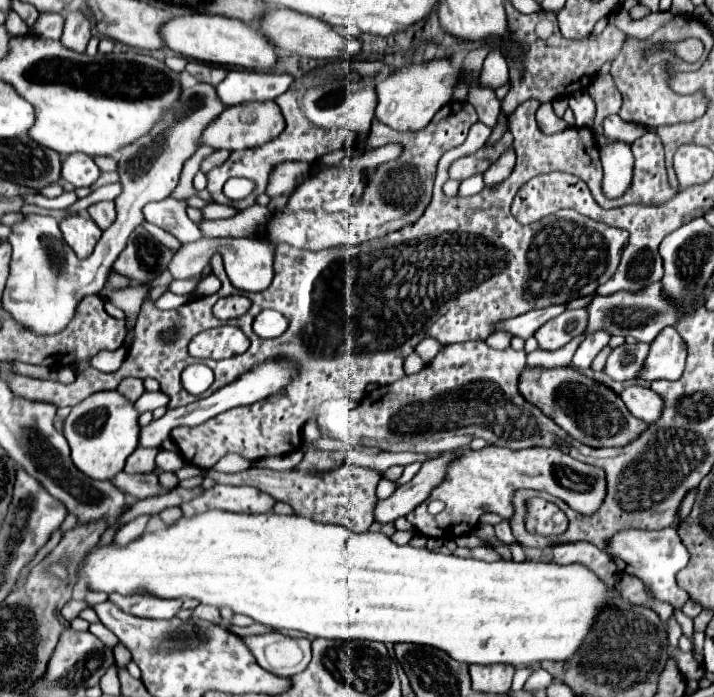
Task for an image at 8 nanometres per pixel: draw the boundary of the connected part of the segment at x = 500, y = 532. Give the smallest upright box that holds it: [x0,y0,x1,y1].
[494,520,514,544]

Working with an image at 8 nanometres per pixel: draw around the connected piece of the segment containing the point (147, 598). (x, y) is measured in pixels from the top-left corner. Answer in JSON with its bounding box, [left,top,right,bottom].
[108,594,182,618]

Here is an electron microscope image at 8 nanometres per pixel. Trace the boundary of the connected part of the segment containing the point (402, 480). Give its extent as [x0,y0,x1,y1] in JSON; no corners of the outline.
[395,462,421,486]

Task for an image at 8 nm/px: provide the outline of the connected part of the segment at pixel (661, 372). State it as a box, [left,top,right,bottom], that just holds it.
[642,328,686,380]

